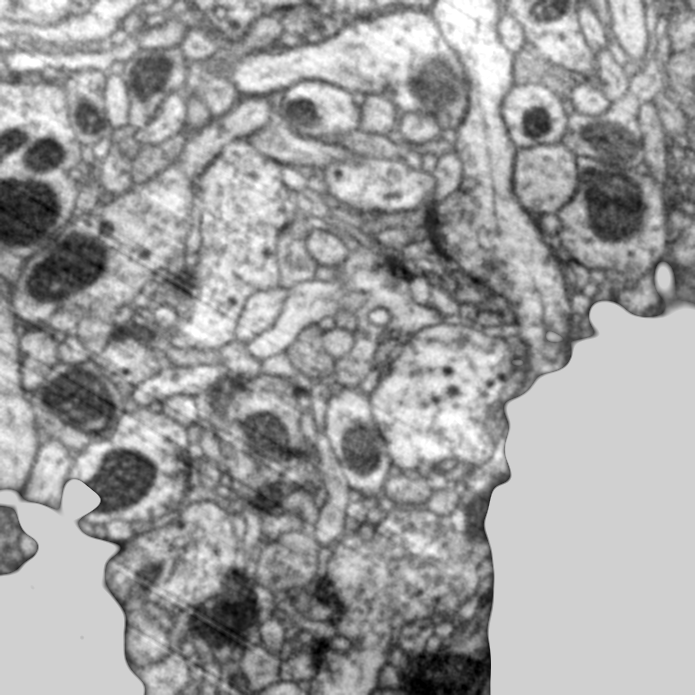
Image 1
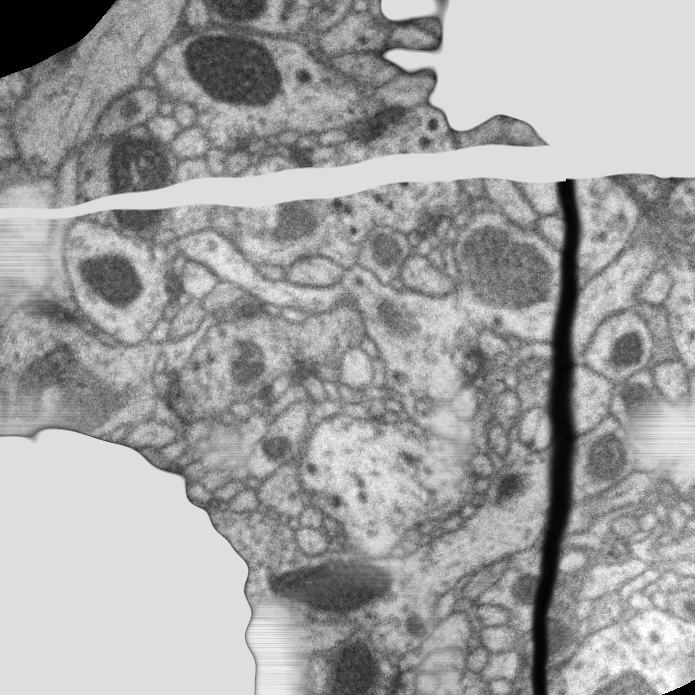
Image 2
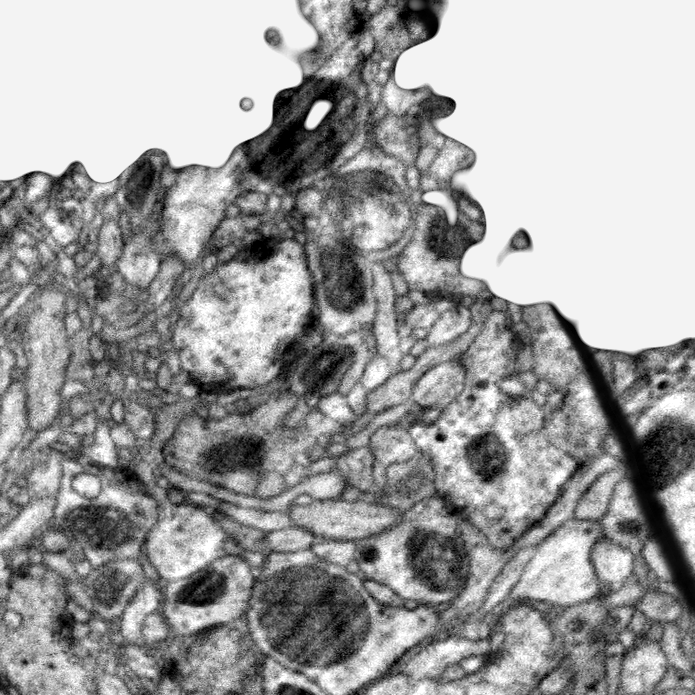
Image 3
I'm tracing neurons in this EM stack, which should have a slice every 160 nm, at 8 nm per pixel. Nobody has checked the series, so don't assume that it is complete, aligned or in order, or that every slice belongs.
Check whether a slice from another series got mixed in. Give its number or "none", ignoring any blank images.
none

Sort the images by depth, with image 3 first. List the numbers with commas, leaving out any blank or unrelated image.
3, 1, 2

